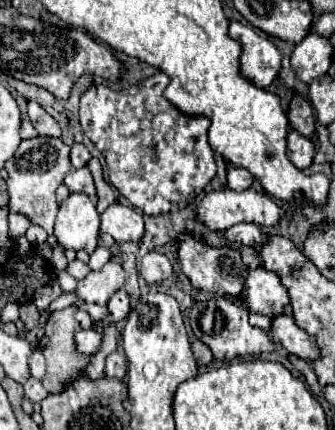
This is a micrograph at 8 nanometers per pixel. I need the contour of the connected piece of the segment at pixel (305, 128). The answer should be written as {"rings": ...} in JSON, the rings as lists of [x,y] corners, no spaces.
{"rings":[[[301,95],[293,97],[293,101],[289,105],[287,119],[289,119],[291,127],[295,131],[299,131],[301,135],[305,135],[307,139],[311,139],[311,135],[315,133],[315,115],[313,115],[313,109],[311,109],[309,101],[303,99]]]}

